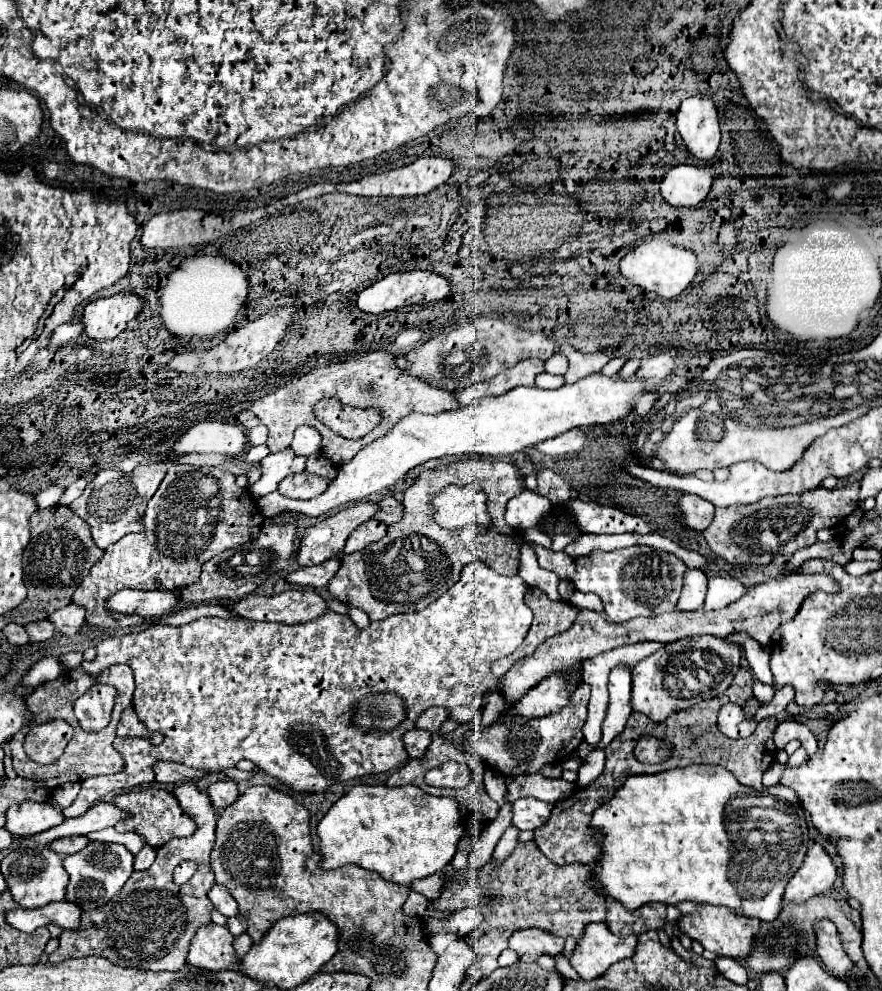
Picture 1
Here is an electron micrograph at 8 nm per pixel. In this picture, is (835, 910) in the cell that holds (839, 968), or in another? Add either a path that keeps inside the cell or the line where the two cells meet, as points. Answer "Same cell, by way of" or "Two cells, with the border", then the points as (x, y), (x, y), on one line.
Two cells, with the border (816, 950), (816, 936), (813, 926), (819, 920), (830, 920), (835, 923), (843, 948), (855, 965)

